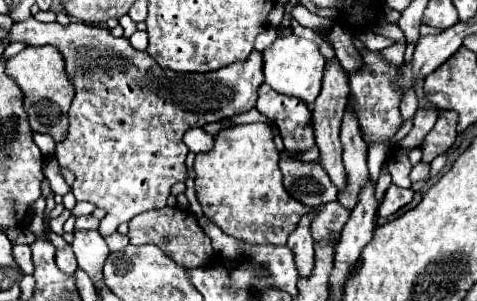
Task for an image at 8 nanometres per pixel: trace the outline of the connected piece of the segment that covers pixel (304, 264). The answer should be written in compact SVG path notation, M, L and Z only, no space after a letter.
M316 209L308 211L308 215L302 215L298 227L288 237L288 247L296 255L300 277L310 275L314 267L314 239L310 235L310 223L314 217L316 217Z

